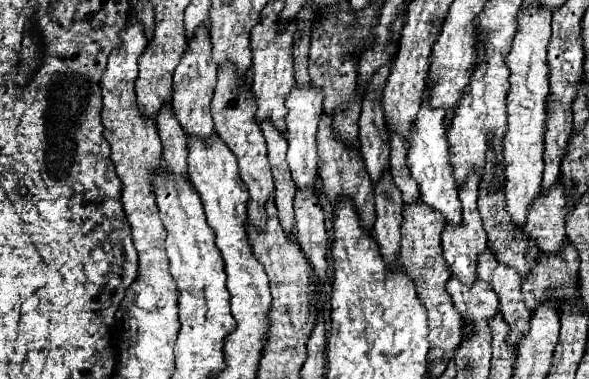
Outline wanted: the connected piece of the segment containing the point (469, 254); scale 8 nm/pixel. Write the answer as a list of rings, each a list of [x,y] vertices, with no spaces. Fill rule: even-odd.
[[[471,175],[469,181],[465,181],[463,189],[459,191],[459,199],[463,203],[463,225],[459,225],[459,229],[451,229],[451,225],[445,227],[441,243],[443,243],[443,257],[449,265],[449,271],[453,277],[457,277],[463,285],[473,287],[473,283],[477,281],[477,261],[479,255],[483,255],[487,251],[487,235],[481,223],[481,215],[477,211],[477,187],[479,187],[479,175]]]

